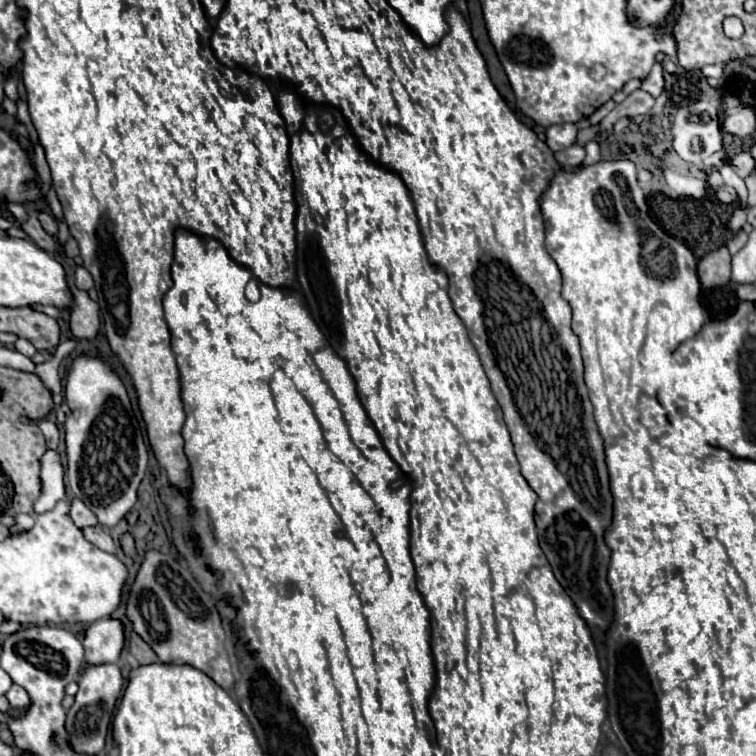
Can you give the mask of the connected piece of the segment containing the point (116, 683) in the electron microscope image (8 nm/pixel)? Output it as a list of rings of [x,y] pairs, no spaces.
[[[115,663],[89,665],[83,669],[79,679],[79,691],[75,695],[75,705],[67,711],[67,731],[71,733],[71,745],[75,745],[77,753],[97,755],[105,747],[107,727],[113,717],[113,709],[117,699],[121,697],[121,689],[125,687],[125,679],[121,667]]]

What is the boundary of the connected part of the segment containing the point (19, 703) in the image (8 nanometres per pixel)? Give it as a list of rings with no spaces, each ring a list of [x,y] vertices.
[[[13,685],[13,687],[5,693],[5,697],[7,697],[9,705],[15,707],[15,709],[25,709],[25,707],[29,705],[29,695],[27,695],[27,691],[25,691],[23,687],[19,687],[19,685]]]

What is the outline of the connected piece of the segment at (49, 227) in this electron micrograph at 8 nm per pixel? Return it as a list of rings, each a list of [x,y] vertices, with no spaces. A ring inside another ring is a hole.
[[[39,211],[39,221],[41,221],[41,225],[43,225],[43,229],[49,233],[49,235],[57,235],[57,221],[55,221],[55,217],[51,215],[51,213],[47,213],[47,211]]]

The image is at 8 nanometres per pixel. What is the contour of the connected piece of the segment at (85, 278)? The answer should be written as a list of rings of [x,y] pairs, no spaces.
[[[77,267],[77,271],[75,271],[75,287],[89,291],[89,289],[93,289],[93,285],[95,283],[93,283],[91,273],[85,267]]]

